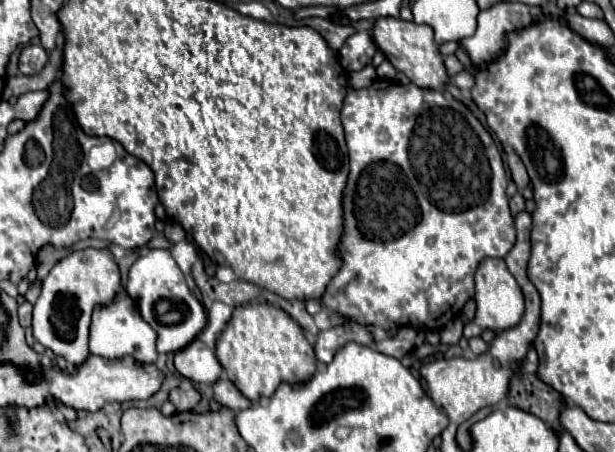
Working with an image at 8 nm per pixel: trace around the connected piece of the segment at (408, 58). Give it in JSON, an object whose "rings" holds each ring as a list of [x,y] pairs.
{"rings":[[[383,17],[375,21],[371,35],[377,47],[393,63],[393,67],[397,71],[403,71],[417,87],[425,87],[431,91],[443,91],[447,87],[449,73],[447,73],[443,55],[439,53],[439,45],[433,39],[433,29],[429,25],[417,25],[395,17]]]}

